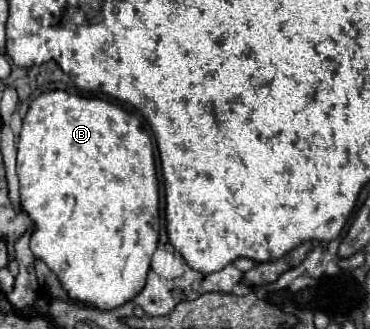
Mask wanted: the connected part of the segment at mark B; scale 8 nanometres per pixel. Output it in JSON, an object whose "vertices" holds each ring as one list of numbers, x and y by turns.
{"vertices":[[47,91,35,97,29,105,29,111,23,119,23,127,19,133,19,145,17,145,17,175,21,183,21,207,35,223,35,231,31,235,31,251,37,259,45,261,45,265,59,277,63,289,73,297,83,301,85,305,111,311,115,307,121,307,125,301,133,299,141,287,145,285,145,277,151,265,151,255,157,249,159,239,159,183,155,175,155,159,153,159,153,145,149,135,145,133,141,121,125,111,121,105,111,103,107,99,97,97,83,97,73,95,67,91]]}

